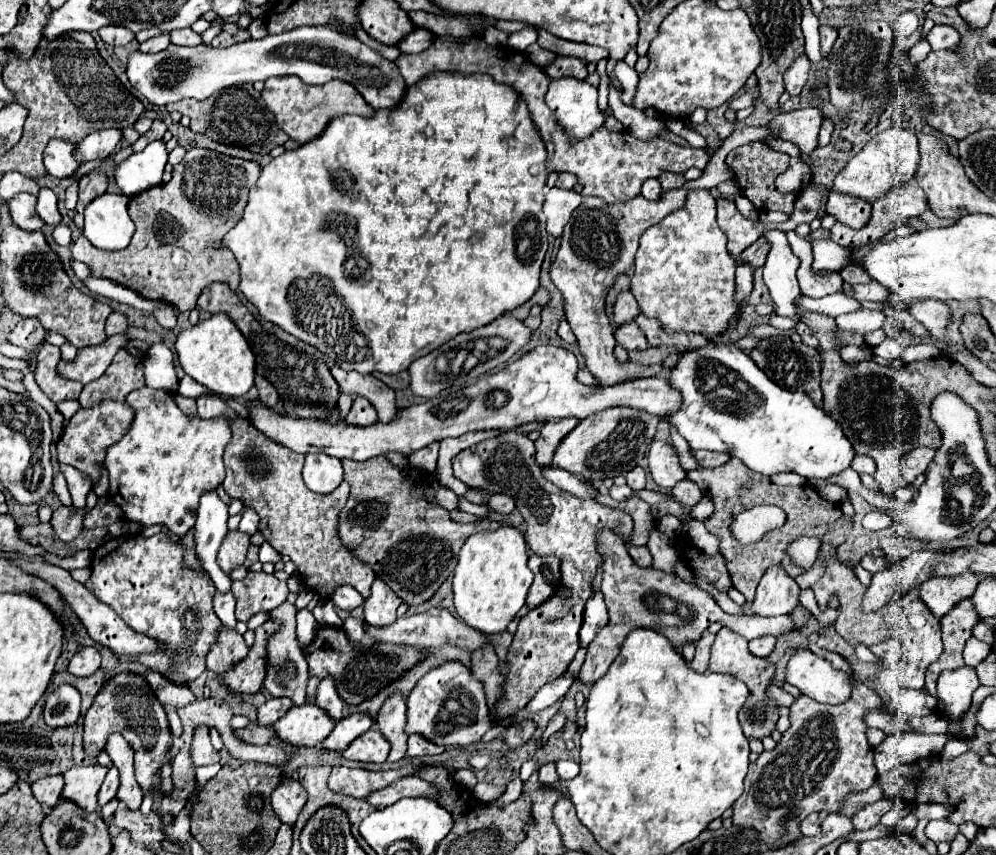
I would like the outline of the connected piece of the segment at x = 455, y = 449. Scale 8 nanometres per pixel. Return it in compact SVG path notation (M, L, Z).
M485 430L485 432L469 432L465 436L459 436L459 438L449 438L449 440L443 440L441 442L441 448L439 448L439 482L443 486L449 486L457 496L465 496L467 494L467 488L459 482L459 480L453 480L452 459L455 454L459 454L461 450L467 450L469 446L473 444L479 444L487 438L493 438L493 436L501 436L503 432L507 430Z

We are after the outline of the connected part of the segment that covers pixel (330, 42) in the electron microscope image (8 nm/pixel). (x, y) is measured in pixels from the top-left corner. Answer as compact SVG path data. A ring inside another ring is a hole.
M299 26L277 36L265 36L261 40L241 42L229 48L209 48L205 44L193 48L181 48L171 44L157 54L131 52L127 56L127 76L133 88L137 88L151 104L165 106L183 98L205 100L213 92L229 88L233 84L267 80L271 76L299 76L305 84L327 84L331 80L343 80L357 88L369 106L397 108L407 92L407 84L399 74L395 62L383 58L373 48L365 46L353 36L343 36L329 26ZM311 48L321 48L321 58L311 60Z

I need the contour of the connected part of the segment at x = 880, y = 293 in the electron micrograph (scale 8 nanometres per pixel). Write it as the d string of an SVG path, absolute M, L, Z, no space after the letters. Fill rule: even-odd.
M855 284L851 286L853 288L853 298L863 302L863 300L877 300L877 302L883 302L887 300L889 292L885 292L885 288L881 288L881 284Z

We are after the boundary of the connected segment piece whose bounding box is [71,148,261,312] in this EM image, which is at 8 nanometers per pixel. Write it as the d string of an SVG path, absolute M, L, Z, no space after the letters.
M193 148L185 154L181 164L173 168L173 180L169 184L153 186L129 202L129 214L135 222L135 234L131 238L131 244L121 252L101 252L97 248L91 248L89 240L79 236L75 244L71 246L71 254L75 260L87 264L93 278L107 278L113 280L125 288L135 290L139 296L147 300L161 300L175 306L179 312L187 312L195 308L197 296L207 288L209 284L221 280L233 288L233 292L239 286L239 272L237 272L237 260L233 260L233 254L227 250L213 248L213 244L219 244L221 238L237 224L241 218L241 212L247 204L247 192L259 178L259 164L247 162L241 158L231 158L213 150L205 148Z

